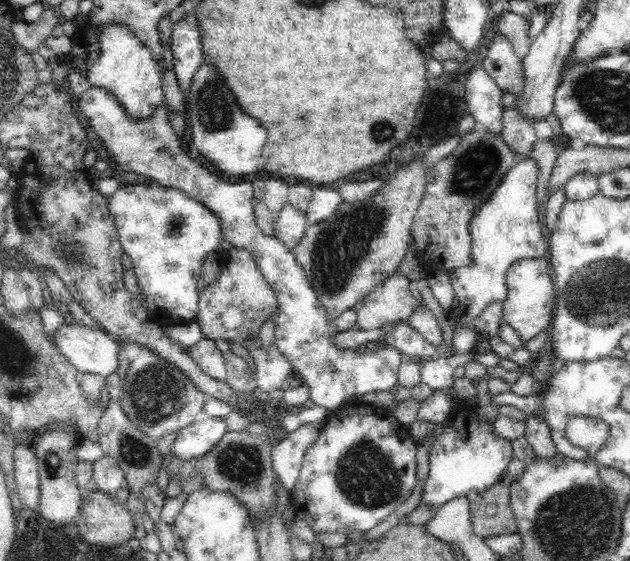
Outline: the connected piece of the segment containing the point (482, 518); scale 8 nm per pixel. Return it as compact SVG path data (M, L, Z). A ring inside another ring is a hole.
M506 470L492 487L470 497L468 515L471 516L474 533L479 538L517 533L515 515L510 503L511 481Z

